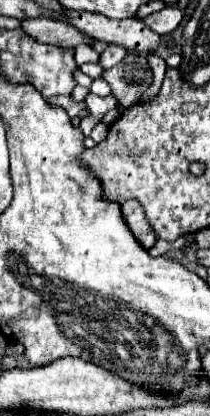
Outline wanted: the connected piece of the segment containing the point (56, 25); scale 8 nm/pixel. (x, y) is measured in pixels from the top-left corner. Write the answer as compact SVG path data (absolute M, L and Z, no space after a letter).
M40 18L40 20L20 20L20 28L40 44L52 44L60 48L76 48L78 44L94 44L78 28L72 28L60 20Z

